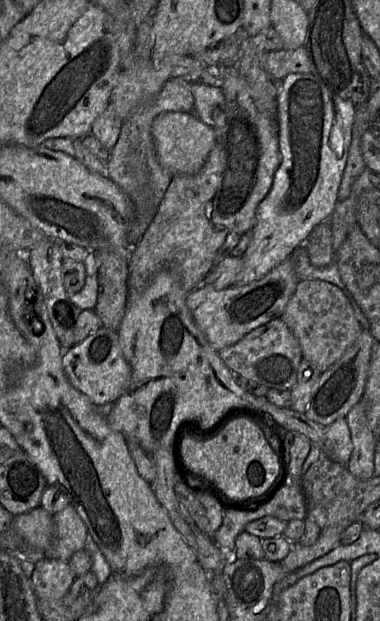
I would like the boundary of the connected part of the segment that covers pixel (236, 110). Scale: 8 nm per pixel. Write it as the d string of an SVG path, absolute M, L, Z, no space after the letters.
M236 66L221 70L219 87L225 96L220 121L213 128L215 146L201 170L195 174L172 175L157 213L129 256L129 299L143 292L153 276L163 269L172 271L188 291L196 289L214 267L214 259L229 232L244 234L256 222L259 204L269 193L281 163L277 100L268 92L257 91L239 74Z

